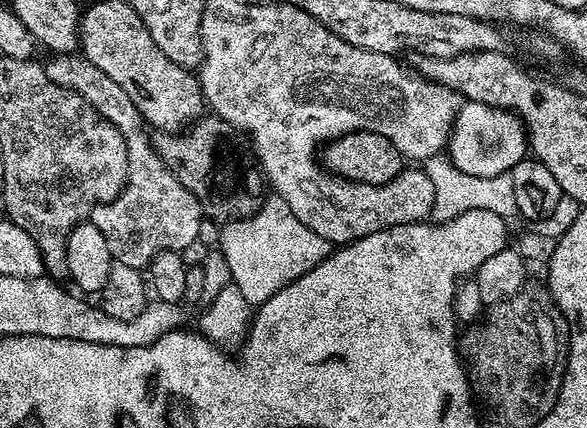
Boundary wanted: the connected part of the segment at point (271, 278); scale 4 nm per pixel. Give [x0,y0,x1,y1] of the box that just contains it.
[180,196,330,308]

